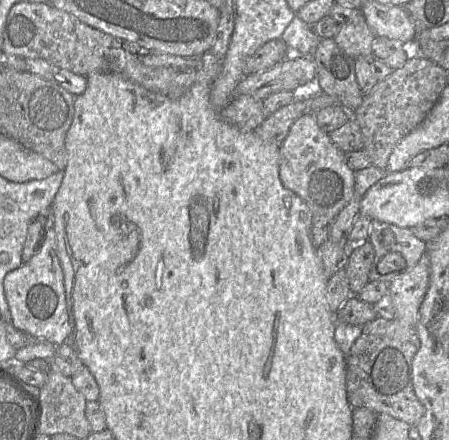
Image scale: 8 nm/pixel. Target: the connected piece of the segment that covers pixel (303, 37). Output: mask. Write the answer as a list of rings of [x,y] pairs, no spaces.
[[[297,16],[294,17],[285,29],[282,39],[288,46],[290,54],[310,57],[312,57],[321,40],[321,38],[314,33],[311,25]]]

